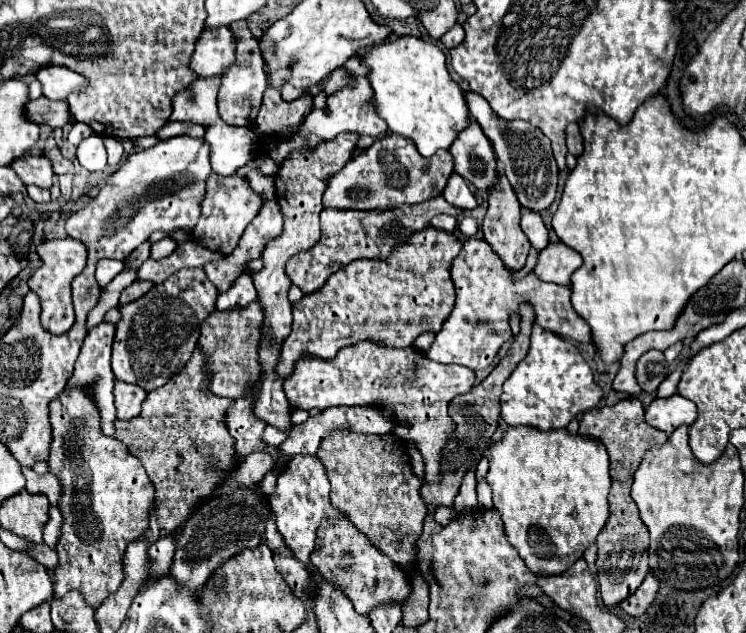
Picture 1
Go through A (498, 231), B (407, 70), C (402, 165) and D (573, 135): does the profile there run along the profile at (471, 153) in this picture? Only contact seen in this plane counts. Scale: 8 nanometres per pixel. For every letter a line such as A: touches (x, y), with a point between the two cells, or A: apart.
A: touches (495, 185)
B: touches (459, 134)
C: touches (452, 159)
D: apart

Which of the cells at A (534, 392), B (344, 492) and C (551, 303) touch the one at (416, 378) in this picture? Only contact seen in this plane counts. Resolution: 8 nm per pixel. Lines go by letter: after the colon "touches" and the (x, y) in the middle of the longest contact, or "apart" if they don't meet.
A: apart
B: touches (399, 436)
C: touches (447, 363)

